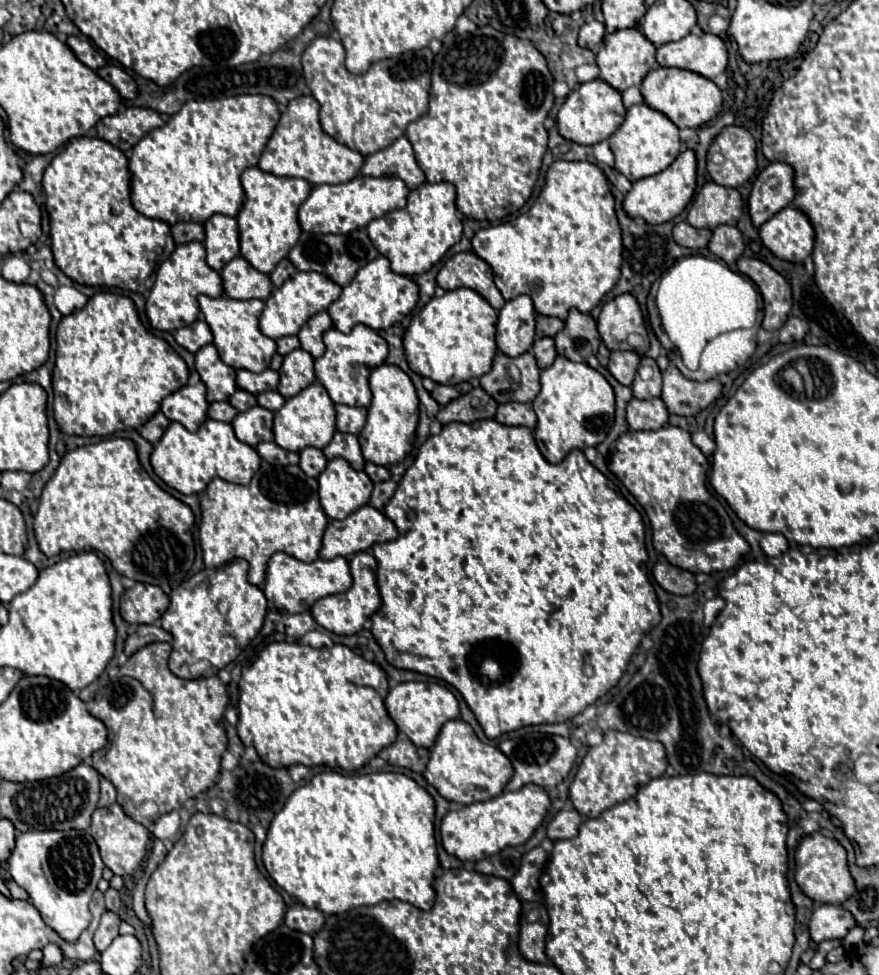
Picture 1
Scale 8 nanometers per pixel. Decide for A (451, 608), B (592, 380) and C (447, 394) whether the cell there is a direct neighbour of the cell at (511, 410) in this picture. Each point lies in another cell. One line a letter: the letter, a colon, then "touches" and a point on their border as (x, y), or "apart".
A: touches (512, 425)
B: touches (536, 416)
C: apart

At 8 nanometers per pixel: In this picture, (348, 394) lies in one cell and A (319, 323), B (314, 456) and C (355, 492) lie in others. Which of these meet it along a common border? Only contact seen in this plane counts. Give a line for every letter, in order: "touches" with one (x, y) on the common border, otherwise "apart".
A: touches (324, 342)
B: apart
C: apart

